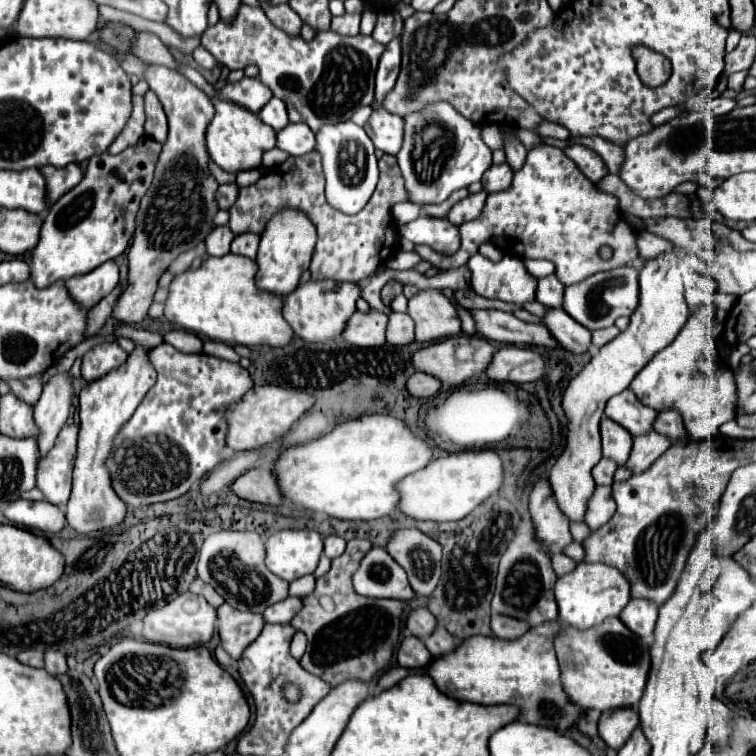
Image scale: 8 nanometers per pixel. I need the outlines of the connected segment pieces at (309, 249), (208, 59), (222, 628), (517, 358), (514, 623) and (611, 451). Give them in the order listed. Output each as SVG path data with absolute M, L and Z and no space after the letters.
M284 208L278 214L274 214L264 232L260 234L260 248L256 256L258 274L256 274L256 286L280 296L288 296L300 280L300 274L308 270L310 258L316 244L316 226L302 210L296 208Z
M202 45L196 48L193 57L205 69L212 69L217 64L216 59Z
M222 604L218 608L218 634L222 648L238 660L246 646L258 638L262 628L266 626L266 620L262 614L250 614L250 612L236 612L230 604Z
M502 346L494 352L484 376L492 382L534 382L544 374L544 360L530 348Z
M494 614L494 616L492 616L490 626L492 626L494 636L504 638L504 640L520 638L520 636L522 636L522 634L526 634L526 630L530 628L524 620L510 618L510 616L504 616L504 614Z
M602 418L600 434L602 434L602 454L606 458L616 460L618 466L624 466L624 462L628 460L630 450L632 450L632 436L630 436L630 432L626 432L614 420Z

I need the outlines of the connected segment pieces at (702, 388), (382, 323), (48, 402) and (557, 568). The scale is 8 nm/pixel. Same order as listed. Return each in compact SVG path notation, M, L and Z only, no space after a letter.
M704 308L692 312L674 342L658 352L658 356L654 356L650 364L646 364L630 382L630 390L644 406L654 408L656 412L670 408L678 410L692 440L703 440L719 434L718 428L734 418L738 400L734 374L726 364L722 370L722 360L718 356L714 358L712 338L712 312Z
M370 310L366 314L356 312L350 318L346 330L342 332L342 338L352 346L360 346L360 348L384 346L386 324L388 324L388 316L382 312L376 312L376 310Z
M56 374L44 386L38 404L34 404L34 422L38 426L36 442L40 458L44 458L54 446L58 432L68 420L70 404L72 404L72 380L66 374Z
M554 556L554 558L552 558L552 566L554 566L554 572L556 572L558 576L568 574L570 570L574 570L576 564L578 564L578 562L572 560L572 558L568 558L568 556Z

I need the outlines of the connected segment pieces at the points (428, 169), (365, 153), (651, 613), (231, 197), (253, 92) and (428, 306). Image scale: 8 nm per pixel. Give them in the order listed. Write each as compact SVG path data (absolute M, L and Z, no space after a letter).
M438 100L426 104L426 108L406 114L402 120L404 142L396 158L414 204L444 202L454 190L480 182L482 174L490 168L492 150L482 140L482 126L460 116L450 102Z
M350 120L338 124L324 124L316 134L316 150L322 156L322 168L326 176L326 200L344 214L360 212L370 200L378 182L374 144L364 132L364 128L356 126Z
M630 600L628 606L622 610L620 620L640 638L650 638L656 626L658 606L650 604L650 600Z
M222 184L216 192L216 200L218 200L218 206L222 210L228 210L238 198L238 186L236 184Z
M180 65L179 72L210 98L218 97L222 100L230 100L232 104L238 104L238 106L250 110L252 114L258 114L260 108L272 98L272 92L258 78L242 78L240 82L226 84L224 88L215 90L197 70L187 65Z
M422 290L408 302L408 314L416 322L416 340L430 342L462 334L462 322L454 304L440 290Z

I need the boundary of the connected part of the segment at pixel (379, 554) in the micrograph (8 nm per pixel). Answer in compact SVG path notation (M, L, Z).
M374 546L360 562L360 568L354 574L354 588L358 594L370 598L414 598L414 590L406 580L406 572L402 572L402 568L390 560L390 554L378 546Z

